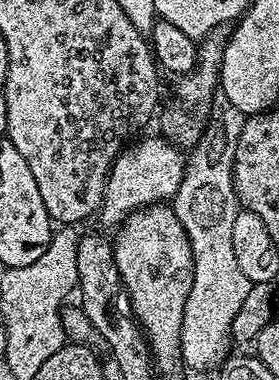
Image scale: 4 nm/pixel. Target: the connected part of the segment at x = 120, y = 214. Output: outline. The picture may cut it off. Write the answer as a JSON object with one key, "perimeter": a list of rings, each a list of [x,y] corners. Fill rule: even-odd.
{"perimeter":[[[159,135],[139,141],[129,144],[119,153],[108,172],[108,181],[104,185],[104,202],[98,210],[98,218],[104,225],[119,227],[136,210],[171,202],[178,187],[184,182],[186,157],[177,146]]]}

